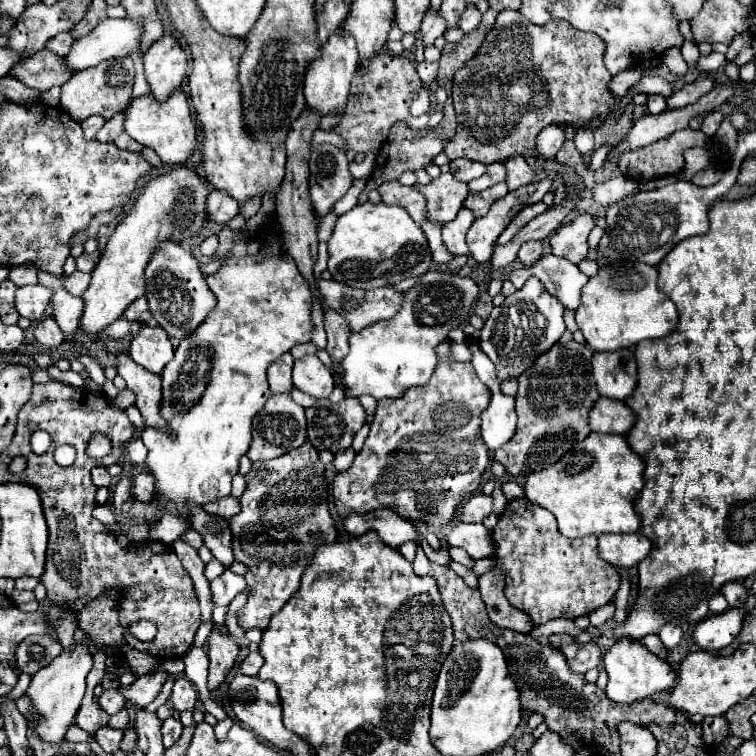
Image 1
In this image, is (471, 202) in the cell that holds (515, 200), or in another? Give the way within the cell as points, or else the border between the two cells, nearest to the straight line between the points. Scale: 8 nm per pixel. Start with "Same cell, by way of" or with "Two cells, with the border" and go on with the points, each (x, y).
Two cells, with the border (477, 218), (487, 215), (490, 207), (498, 199), (505, 197), (509, 191)

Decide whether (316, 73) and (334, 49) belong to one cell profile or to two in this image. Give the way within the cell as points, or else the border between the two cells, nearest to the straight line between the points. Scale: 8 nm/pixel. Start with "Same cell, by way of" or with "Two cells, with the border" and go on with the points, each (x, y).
Same cell, by way of (329, 61)

